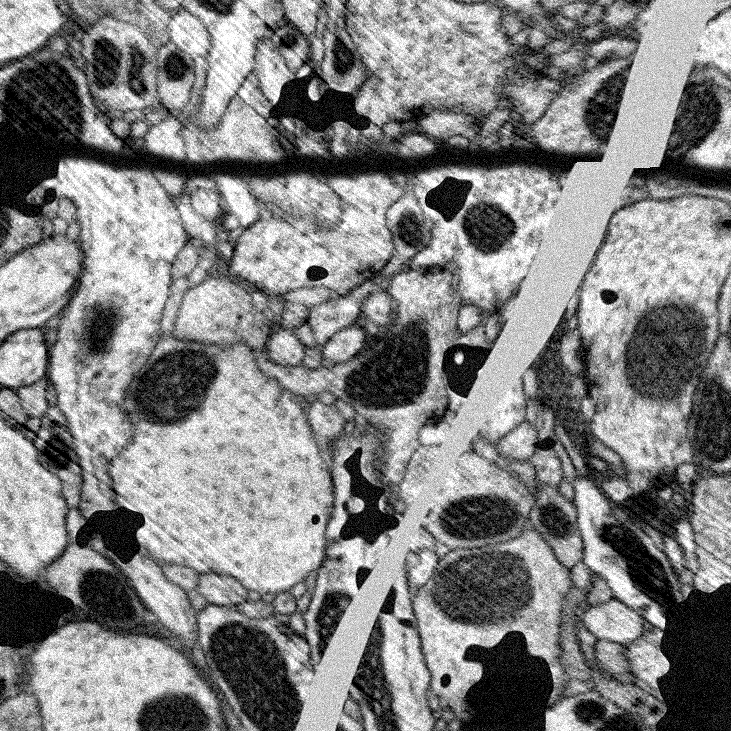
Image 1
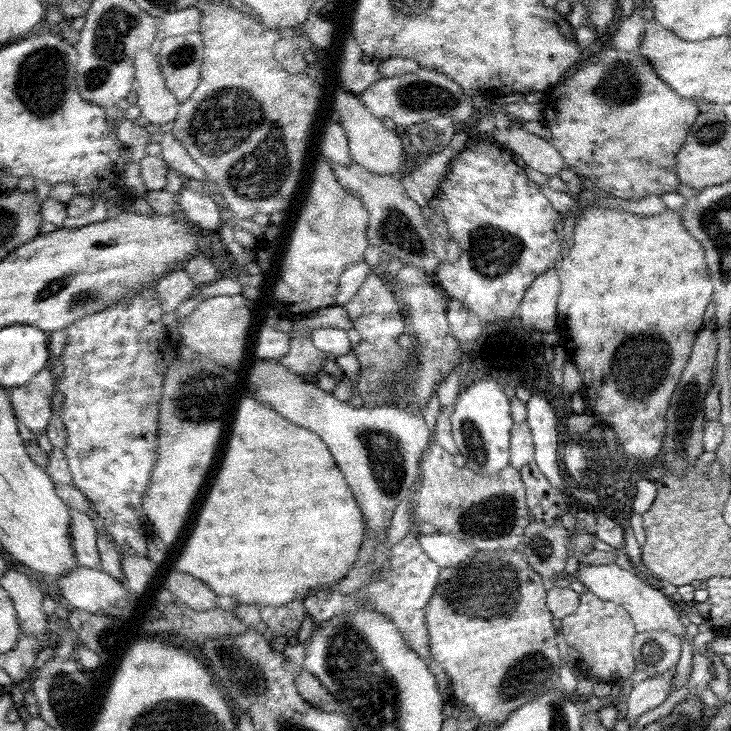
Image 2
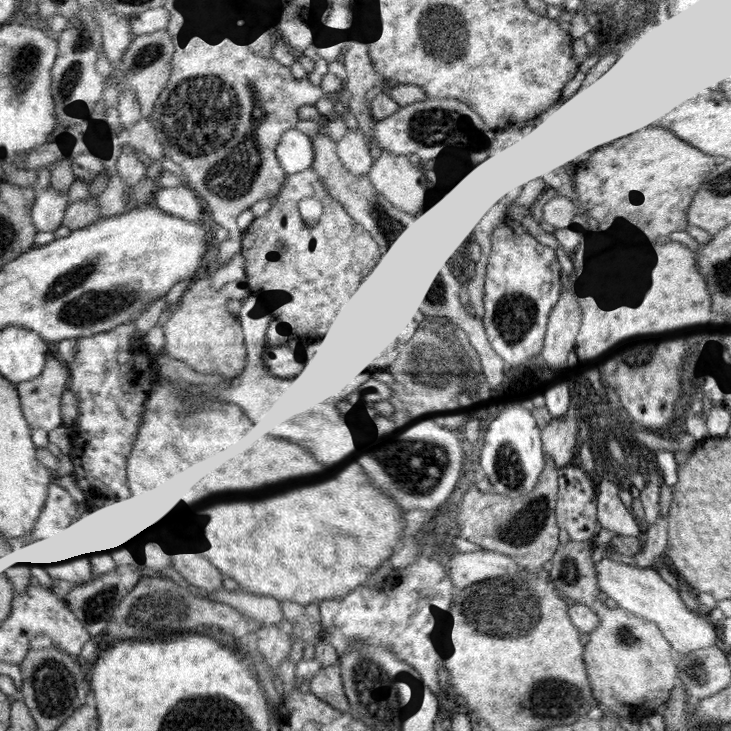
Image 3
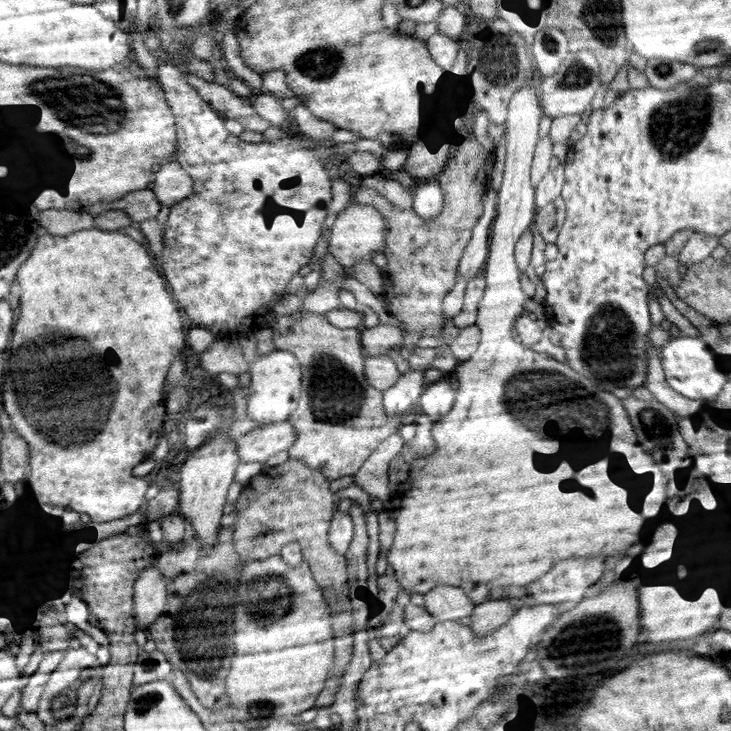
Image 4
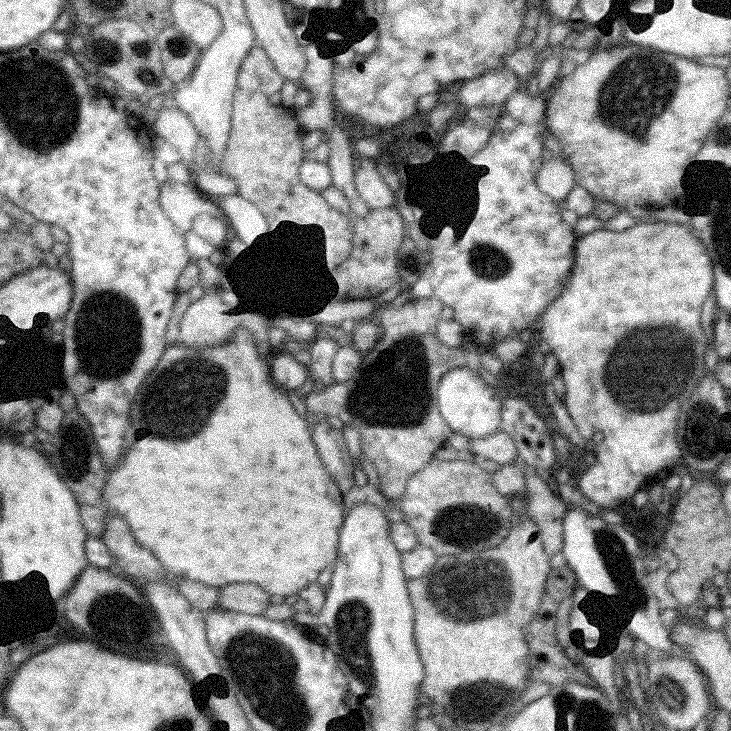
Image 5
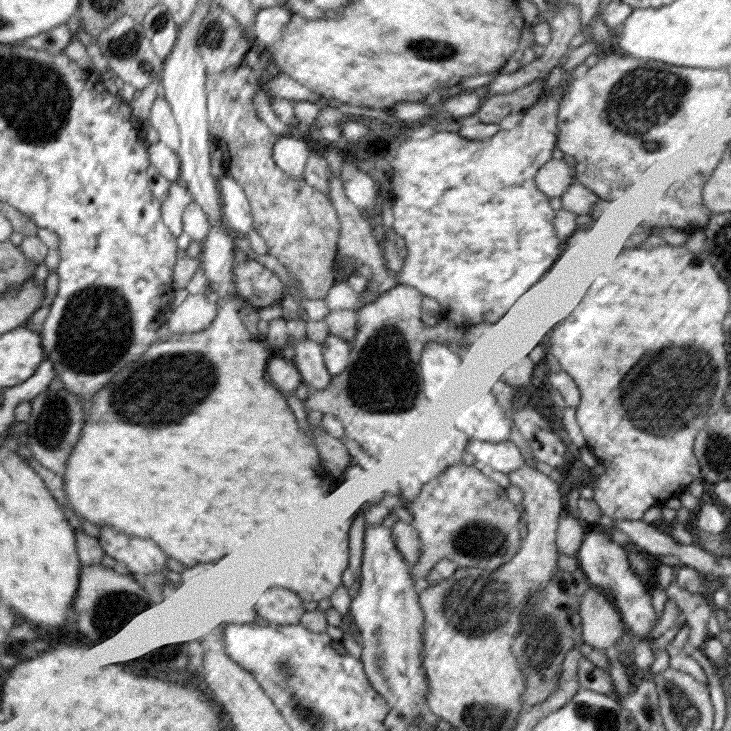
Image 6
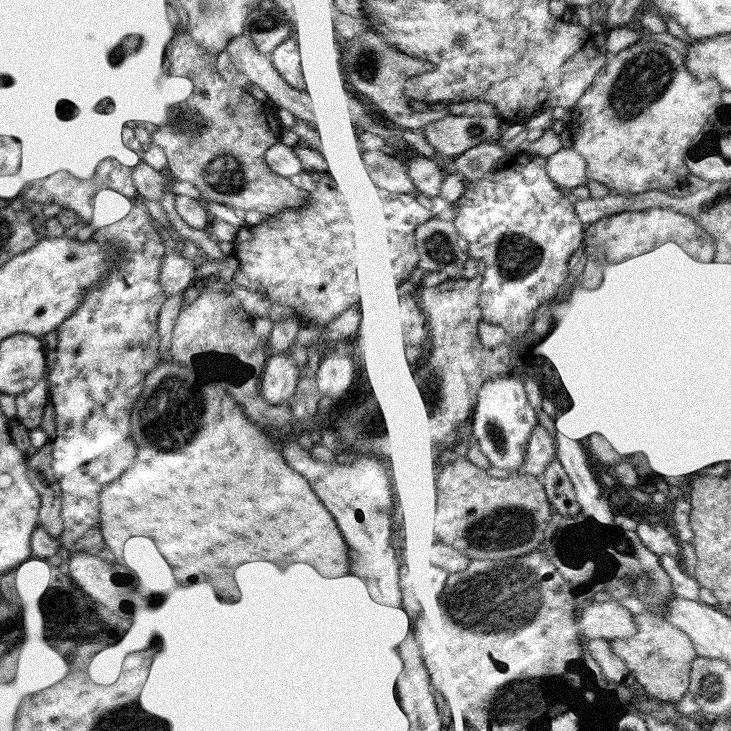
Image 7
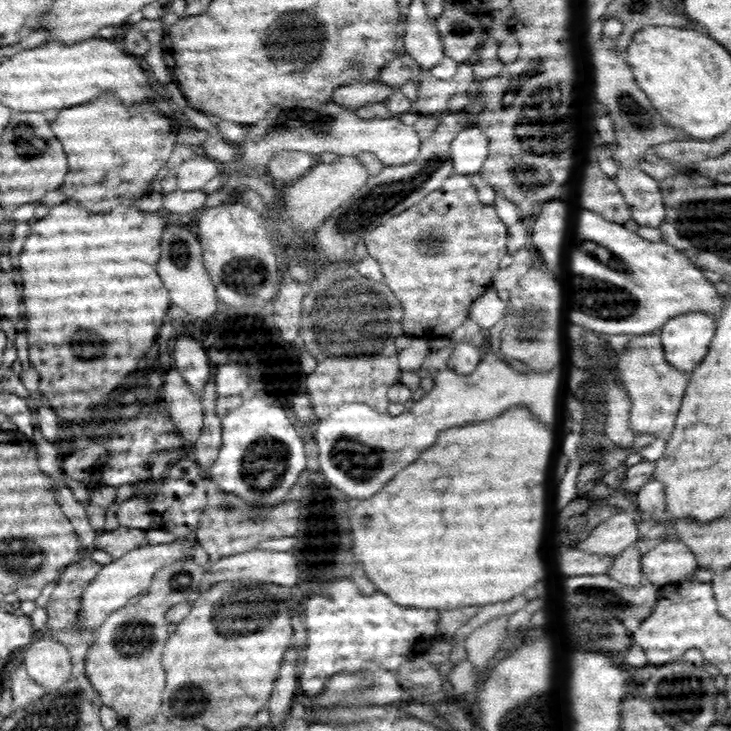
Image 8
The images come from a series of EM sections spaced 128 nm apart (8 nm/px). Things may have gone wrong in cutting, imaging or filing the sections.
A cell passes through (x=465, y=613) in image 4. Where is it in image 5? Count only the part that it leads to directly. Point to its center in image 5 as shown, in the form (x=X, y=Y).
(x=247, y=598)

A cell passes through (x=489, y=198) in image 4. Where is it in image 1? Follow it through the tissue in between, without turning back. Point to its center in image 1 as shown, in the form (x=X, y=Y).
(x=239, y=199)

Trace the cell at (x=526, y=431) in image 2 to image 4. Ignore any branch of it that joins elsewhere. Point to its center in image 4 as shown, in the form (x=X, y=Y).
(x=260, y=443)

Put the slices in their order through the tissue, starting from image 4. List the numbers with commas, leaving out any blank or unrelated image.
4, 6, 5, 1, 7, 2, 3, 8

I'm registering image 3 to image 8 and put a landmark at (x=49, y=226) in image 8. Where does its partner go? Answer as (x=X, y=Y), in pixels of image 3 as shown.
(x=688, y=255)

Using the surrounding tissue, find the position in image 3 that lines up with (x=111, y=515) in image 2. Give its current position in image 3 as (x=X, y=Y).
(x=94, y=500)

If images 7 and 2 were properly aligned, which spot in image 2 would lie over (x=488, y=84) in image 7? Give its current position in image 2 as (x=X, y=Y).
(x=439, y=43)

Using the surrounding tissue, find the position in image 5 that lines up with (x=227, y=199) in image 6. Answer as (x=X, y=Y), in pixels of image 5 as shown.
(x=247, y=213)

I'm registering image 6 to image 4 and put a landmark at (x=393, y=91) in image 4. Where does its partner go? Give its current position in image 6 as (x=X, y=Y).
(x=326, y=62)

